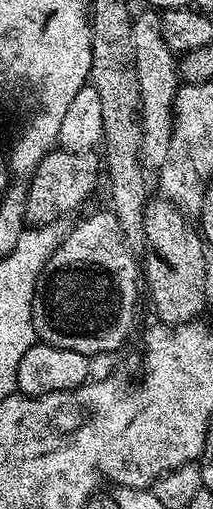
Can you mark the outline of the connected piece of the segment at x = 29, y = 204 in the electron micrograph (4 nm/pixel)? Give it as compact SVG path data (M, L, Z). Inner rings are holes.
M54 149L45 155L29 177L25 192L24 219L26 226L42 227L60 222L75 210L94 189L101 161L94 152L73 153Z

